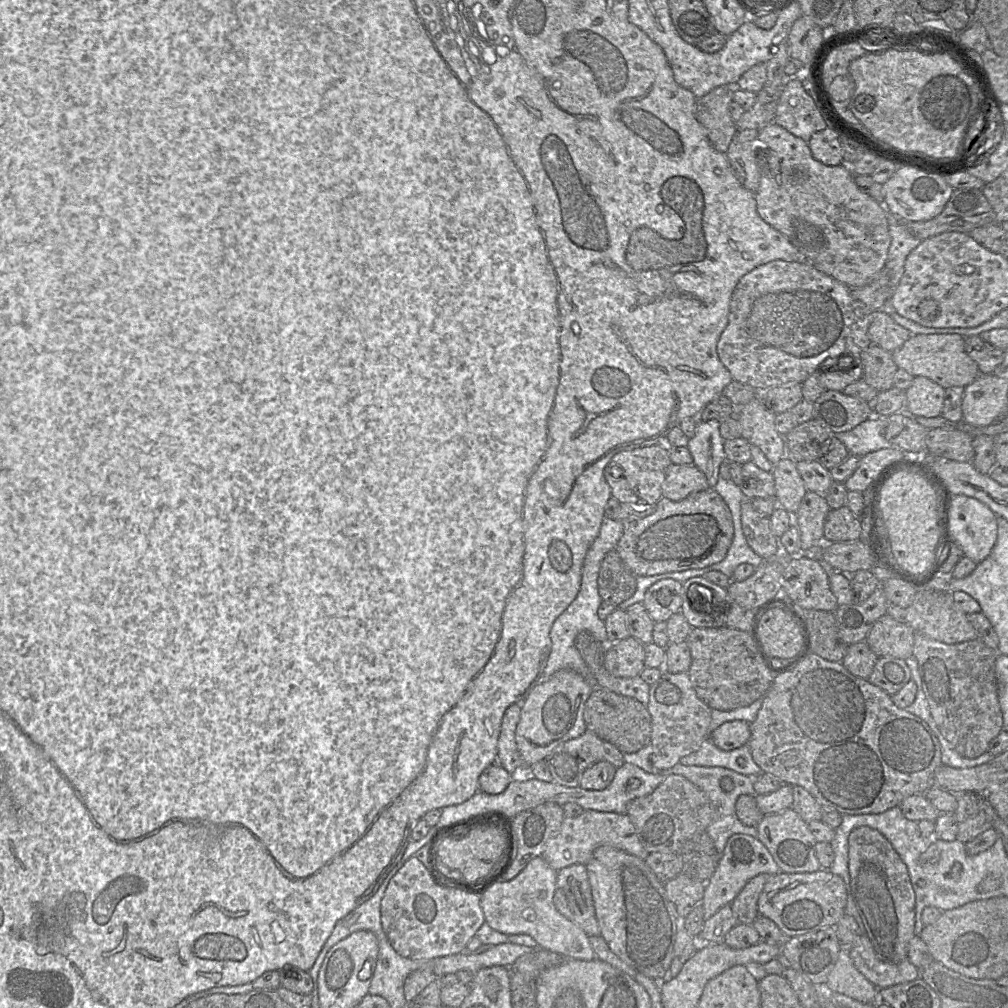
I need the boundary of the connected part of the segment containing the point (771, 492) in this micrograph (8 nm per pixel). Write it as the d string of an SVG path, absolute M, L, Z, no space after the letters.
M752 461L742 465L742 482L739 485L745 498L775 498L775 481L771 472L765 472Z

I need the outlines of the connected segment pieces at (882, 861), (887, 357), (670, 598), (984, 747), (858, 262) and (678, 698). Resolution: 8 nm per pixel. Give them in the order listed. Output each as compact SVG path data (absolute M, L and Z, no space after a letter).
M860 826L853 829L848 837L848 870L849 884L846 885L850 900L850 909L848 914L850 914L856 920L860 928L860 935L861 929L865 929L868 938L880 960L891 964L898 964L903 960L908 959L909 942L915 936L915 893L905 863L901 860L898 853L894 850L891 843L879 831L868 826Z
M871 344L860 355L862 379L879 392L894 387L894 376L898 367L891 353Z
M673 579L658 581L646 591L642 603L655 623L667 622L681 611L682 583Z
M914 631L914 646L913 654L918 662L918 670L921 677L921 684L925 697L928 701L930 712L941 730L942 734L947 738L947 740L953 745L953 747L964 757L967 758L977 758L988 751L990 742L999 735L999 733L1004 730L1003 714L999 703L998 694L998 682L996 675L996 660L998 656L997 649L993 649L986 645L981 639L968 640L961 643L947 644L932 638L925 636L920 632Z
M776 123L764 127L756 139L766 149L770 167L770 172L766 168L763 172L763 162L766 160L760 159L760 182L755 193L760 217L783 234L804 255L806 262L818 271L850 289L868 284L884 268L891 242L885 201L878 203L862 192L854 182L855 175L847 164L824 165L812 156L806 141Z
M662 670L661 677L650 686L646 707L651 716L650 762L659 770L672 768L682 757L697 751L710 738L712 709L697 696L688 673Z

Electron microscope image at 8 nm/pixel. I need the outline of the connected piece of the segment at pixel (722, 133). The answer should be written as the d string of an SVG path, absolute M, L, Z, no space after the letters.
M722 85L697 99L695 116L706 131L710 144L726 153L736 133L736 125L729 114L735 85Z

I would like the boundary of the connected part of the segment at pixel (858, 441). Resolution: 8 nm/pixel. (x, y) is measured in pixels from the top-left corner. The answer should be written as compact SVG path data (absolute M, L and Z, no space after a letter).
M872 416L852 430L836 433L850 455L862 457L870 452L891 448L892 444L885 438L886 418Z

